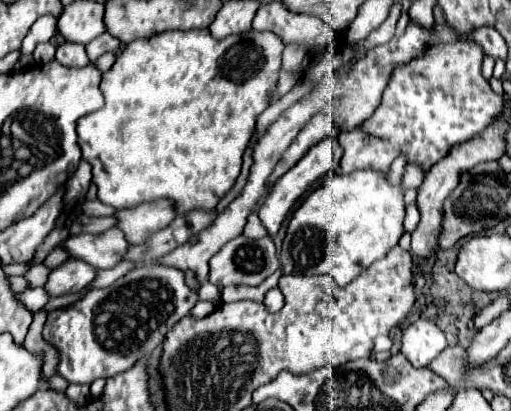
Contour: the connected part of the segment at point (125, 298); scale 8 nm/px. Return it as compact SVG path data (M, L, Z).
M154 263L128 271L106 289L88 291L68 307L50 311L42 335L60 349L58 375L70 383L90 385L94 379L110 379L148 357L196 301L198 295L188 289L180 269Z

